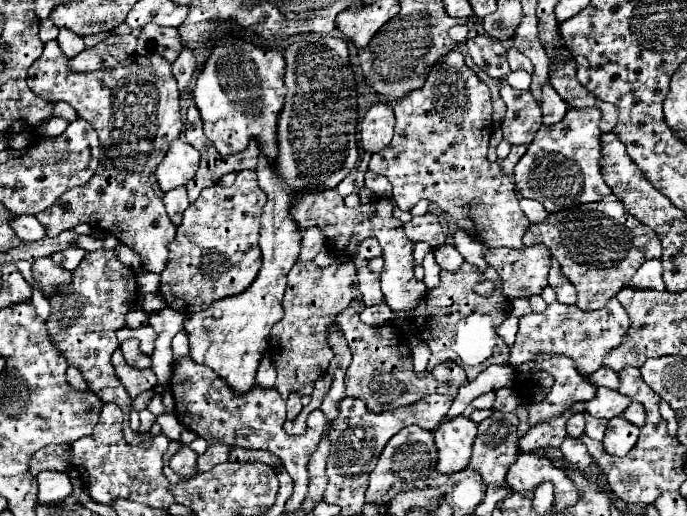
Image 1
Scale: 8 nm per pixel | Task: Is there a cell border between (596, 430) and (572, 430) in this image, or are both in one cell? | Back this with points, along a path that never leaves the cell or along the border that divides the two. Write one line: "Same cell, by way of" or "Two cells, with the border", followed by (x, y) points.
Two cells, with the border (584, 413), (584, 417), (586, 420), (584, 435)

